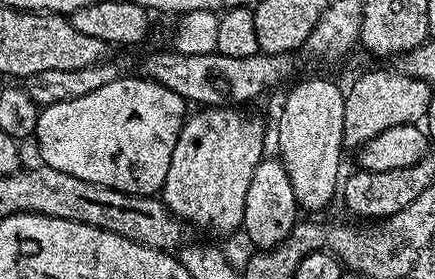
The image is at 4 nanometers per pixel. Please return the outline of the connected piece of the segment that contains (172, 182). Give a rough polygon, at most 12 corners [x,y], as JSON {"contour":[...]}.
{"contour":[[194,111],[159,198],[182,224],[238,230],[265,127]]}

